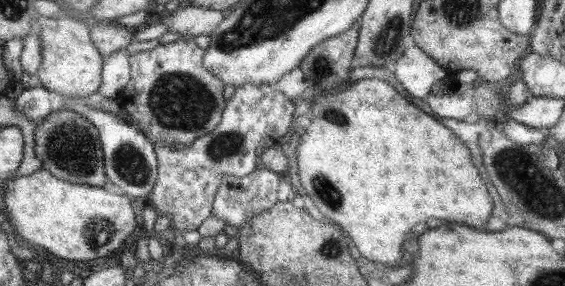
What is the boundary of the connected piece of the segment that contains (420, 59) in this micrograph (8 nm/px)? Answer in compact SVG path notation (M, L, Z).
M417 46L406 49L390 67L404 91L418 99L423 99L430 93L436 82L450 75L446 70L438 67Z

